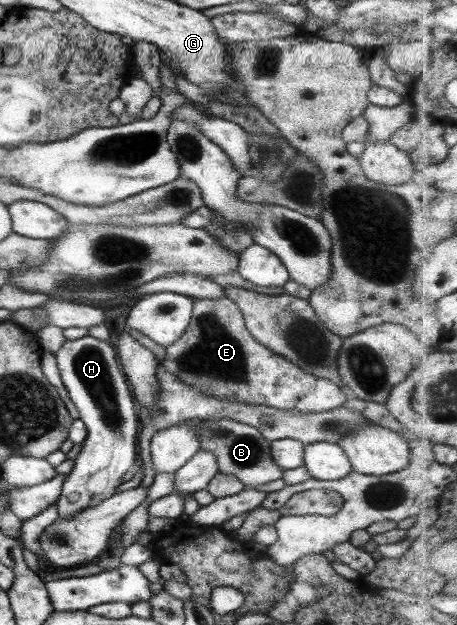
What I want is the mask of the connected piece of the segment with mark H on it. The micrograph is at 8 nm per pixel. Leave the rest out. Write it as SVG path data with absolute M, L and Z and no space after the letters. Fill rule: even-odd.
M87 334L77 340L65 341L60 349L54 354L59 376L68 397L74 404L78 412L78 419L84 422L86 435L83 439L81 450L77 453L73 461L73 468L66 474L61 485L61 492L56 502L58 518L67 519L80 510L85 510L90 506L95 506L116 494L115 488L122 484L121 476L134 469L135 462L135 436L137 436L137 426L140 421L133 410L132 392L129 391L129 384L117 368L117 358L115 350L107 341L97 340Z

